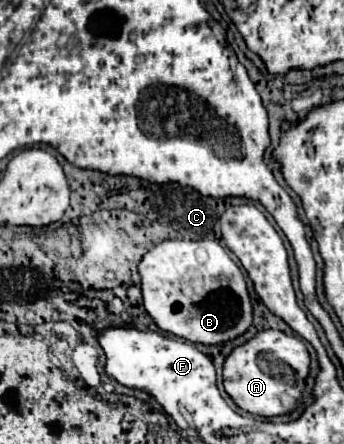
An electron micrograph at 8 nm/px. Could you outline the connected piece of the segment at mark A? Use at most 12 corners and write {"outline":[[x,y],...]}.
{"outline":[[262,329],[226,355],[240,409],[296,409],[310,355],[298,337]]}

